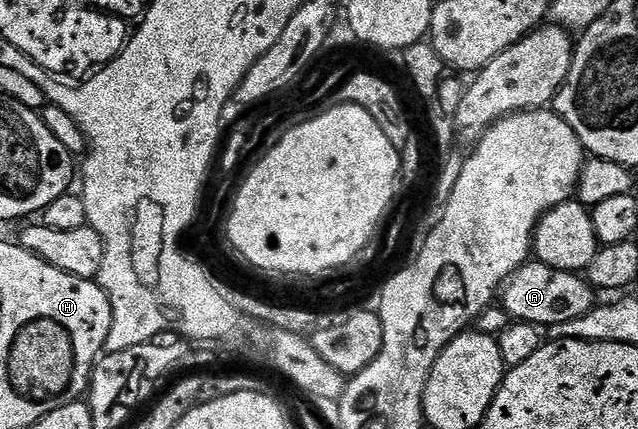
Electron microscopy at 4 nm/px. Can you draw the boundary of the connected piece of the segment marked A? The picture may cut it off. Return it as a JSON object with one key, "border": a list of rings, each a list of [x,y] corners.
{"border":[[[532,259],[521,265],[503,285],[501,306],[511,315],[512,321],[552,328],[589,314],[591,309],[596,307],[595,296],[597,297],[596,289],[592,288],[582,275],[557,270],[553,266],[545,266],[539,260]]]}

